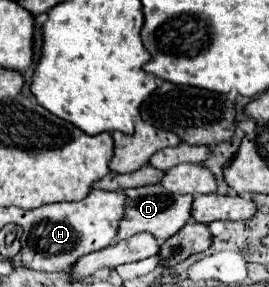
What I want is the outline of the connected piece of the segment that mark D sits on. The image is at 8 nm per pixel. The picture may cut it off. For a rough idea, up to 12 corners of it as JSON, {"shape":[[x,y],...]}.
{"shape":[[159,184],[123,190],[117,240],[171,238],[191,218],[193,196]]}

